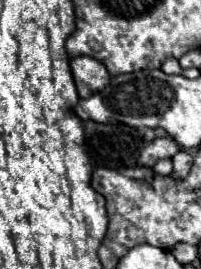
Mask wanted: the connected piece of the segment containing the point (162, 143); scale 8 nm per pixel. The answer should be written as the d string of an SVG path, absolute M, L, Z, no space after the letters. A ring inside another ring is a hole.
M171 137L155 139L155 141L151 141L151 143L141 151L141 155L139 155L139 159L137 159L137 165L141 165L141 167L153 167L155 161L159 161L159 159L169 159L169 157L173 157L177 151L179 151L179 145L175 143L175 139L171 139Z

